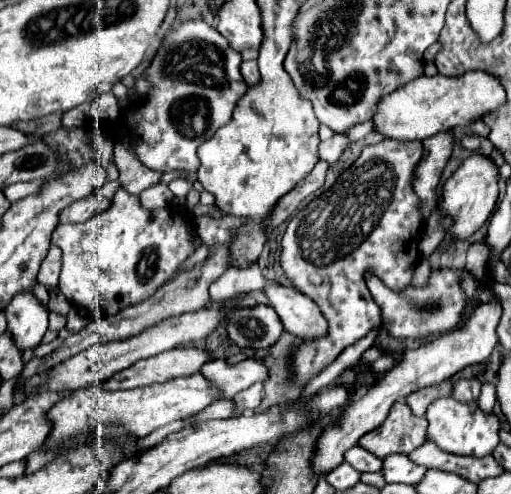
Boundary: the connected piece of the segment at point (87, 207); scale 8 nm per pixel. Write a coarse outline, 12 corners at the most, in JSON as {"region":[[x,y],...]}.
{"region":[[95,194],[81,198],[59,214],[59,224],[87,222],[109,200]]}

